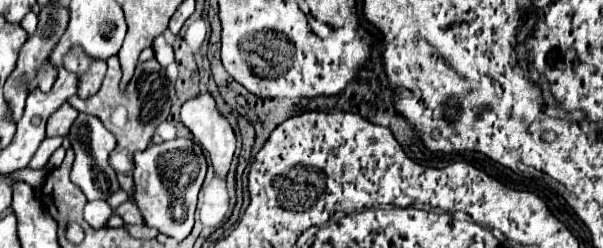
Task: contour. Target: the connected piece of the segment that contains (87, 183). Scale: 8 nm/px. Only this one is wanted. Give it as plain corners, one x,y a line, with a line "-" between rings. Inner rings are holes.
78,114
78,118
74,120
72,128
70,128
70,144
74,150
74,166
72,166
72,182
84,192
86,200
106,200
112,192
118,190
118,180
114,178
114,170
108,164
108,154
114,150
116,146
116,138
112,132
108,132
102,122
98,122
98,118
88,116
88,114
-
80,140
88,140
88,144
84,146

